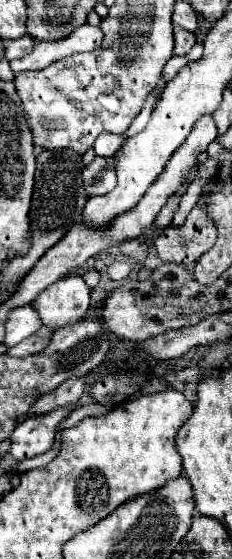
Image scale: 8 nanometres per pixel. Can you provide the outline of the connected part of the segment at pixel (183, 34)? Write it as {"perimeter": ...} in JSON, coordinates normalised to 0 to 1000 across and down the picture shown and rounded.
{"perimeter":[[[750,47],[750,97],[767,97],[767,100],[810,97],[828,89],[836,75],[845,75],[845,68],[828,57]]]}

